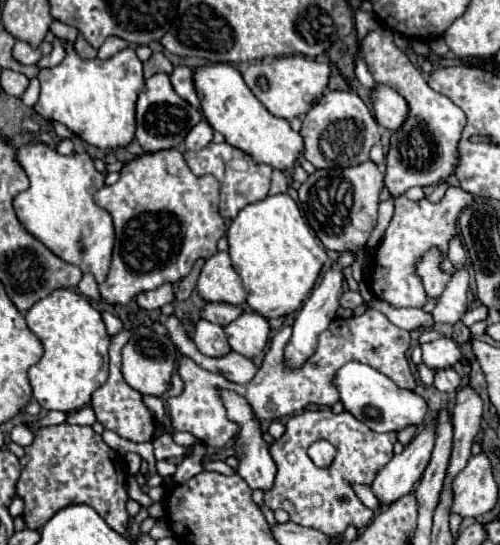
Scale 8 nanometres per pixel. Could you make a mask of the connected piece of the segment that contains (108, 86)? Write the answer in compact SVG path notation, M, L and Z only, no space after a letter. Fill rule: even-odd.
M64 43L66 57L60 65L52 69L42 69L38 81L42 85L40 99L34 105L34 111L48 119L66 125L86 143L100 149L118 149L126 147L134 139L134 105L136 95L144 87L142 61L136 57L132 47L116 53L110 59L82 59L74 43Z

